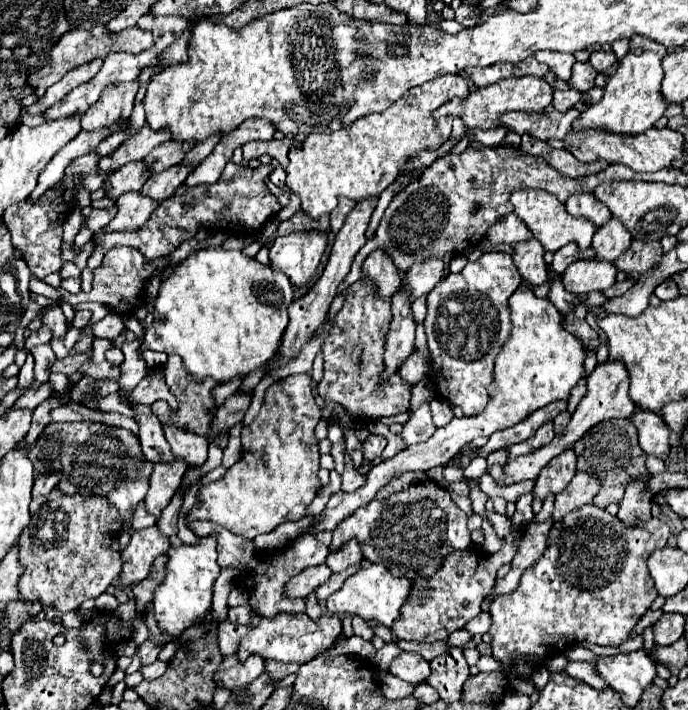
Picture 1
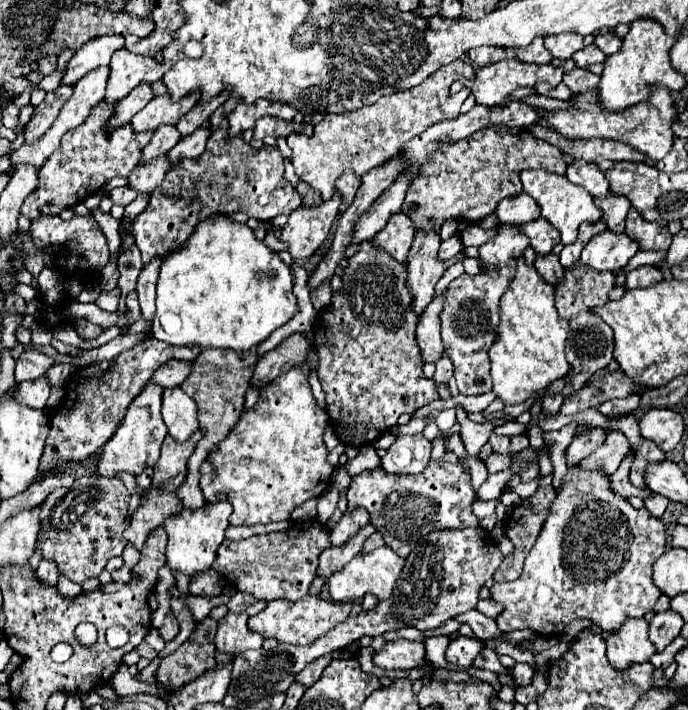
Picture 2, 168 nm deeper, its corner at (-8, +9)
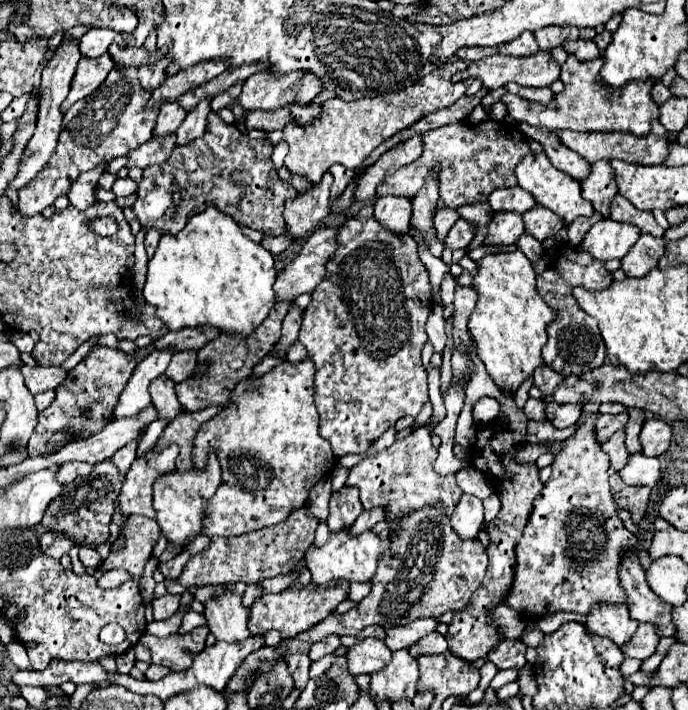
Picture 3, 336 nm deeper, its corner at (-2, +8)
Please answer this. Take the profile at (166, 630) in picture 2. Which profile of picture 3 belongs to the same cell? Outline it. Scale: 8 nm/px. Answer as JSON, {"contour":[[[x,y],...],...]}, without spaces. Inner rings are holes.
{"contour":[[[164,595],[164,597],[156,597],[152,601],[154,605],[154,619],[156,621],[166,621],[168,617],[172,617],[178,609],[178,603],[180,603],[180,595]]]}

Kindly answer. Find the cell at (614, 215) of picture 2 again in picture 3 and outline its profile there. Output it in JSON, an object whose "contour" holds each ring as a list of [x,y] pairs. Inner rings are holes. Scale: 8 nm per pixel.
{"contour":[[[594,163],[592,175],[588,175],[588,181],[582,183],[582,197],[588,199],[594,205],[594,209],[608,219],[612,199],[616,195],[618,195],[618,187],[612,179],[610,163]]]}

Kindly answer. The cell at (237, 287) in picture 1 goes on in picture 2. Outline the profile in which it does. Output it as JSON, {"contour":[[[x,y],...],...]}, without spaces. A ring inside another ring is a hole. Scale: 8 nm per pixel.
{"contour":[[[212,214],[212,216],[204,218],[202,222],[198,222],[198,226],[194,228],[194,234],[190,234],[190,238],[178,250],[170,252],[162,262],[162,268],[158,274],[158,286],[156,286],[156,314],[154,314],[154,334],[152,336],[166,344],[172,344],[172,346],[198,344],[200,348],[230,348],[230,350],[242,352],[242,350],[250,350],[252,346],[264,342],[278,326],[286,324],[294,316],[294,312],[296,312],[296,298],[292,294],[292,272],[280,260],[280,256],[276,252],[272,252],[262,240],[256,240],[250,226],[232,222],[228,216],[222,216],[222,214]]]}

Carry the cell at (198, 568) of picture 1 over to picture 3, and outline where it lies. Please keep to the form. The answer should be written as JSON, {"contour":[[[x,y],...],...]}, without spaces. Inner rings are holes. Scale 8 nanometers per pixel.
{"contour":[[[216,455],[208,457],[208,467],[198,473],[198,471],[188,471],[188,473],[170,473],[166,477],[160,477],[154,483],[154,509],[156,509],[156,521],[162,529],[162,535],[166,537],[166,541],[170,545],[178,545],[184,547],[188,545],[190,539],[198,537],[202,533],[204,527],[204,519],[206,519],[206,503],[210,499],[210,495],[214,495],[220,487],[220,465]]]}

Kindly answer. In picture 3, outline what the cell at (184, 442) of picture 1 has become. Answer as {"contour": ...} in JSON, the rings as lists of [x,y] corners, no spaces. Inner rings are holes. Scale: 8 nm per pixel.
{"contour":[[[160,377],[152,381],[152,403],[156,407],[156,413],[160,419],[172,421],[182,413],[180,401],[174,393],[174,383],[166,377]]]}

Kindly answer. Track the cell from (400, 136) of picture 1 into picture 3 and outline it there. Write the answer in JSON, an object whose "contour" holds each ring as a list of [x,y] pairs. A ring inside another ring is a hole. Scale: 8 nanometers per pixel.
{"contour":[[[450,61],[432,71],[430,75],[422,77],[418,83],[410,85],[404,91],[392,93],[392,95],[380,95],[374,99],[360,99],[360,101],[340,101],[340,99],[328,99],[322,105],[320,117],[308,125],[298,127],[294,123],[288,123],[284,127],[282,141],[288,143],[290,151],[286,155],[286,169],[292,175],[300,175],[308,179],[310,183],[320,183],[322,175],[334,165],[342,163],[348,169],[356,169],[364,163],[364,159],[388,137],[394,133],[406,129],[408,125],[420,121],[428,113],[434,113],[438,109],[454,105],[460,97],[464,97],[468,83],[452,83],[452,75],[462,71],[466,65],[462,61]]]}

